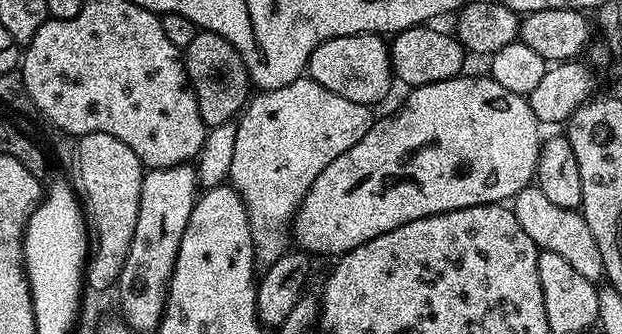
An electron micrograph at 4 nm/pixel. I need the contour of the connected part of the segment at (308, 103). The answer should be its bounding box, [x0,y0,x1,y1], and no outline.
[229,78,372,267]

